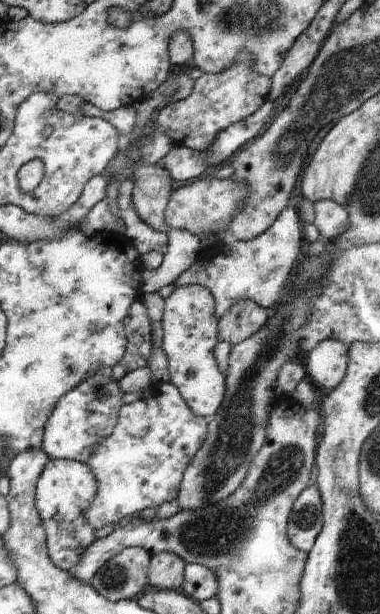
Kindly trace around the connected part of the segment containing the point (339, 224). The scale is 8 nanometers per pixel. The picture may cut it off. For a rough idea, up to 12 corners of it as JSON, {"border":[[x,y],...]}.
{"border":[[331,200],[314,202],[313,225],[334,241],[348,229],[344,206]]}

